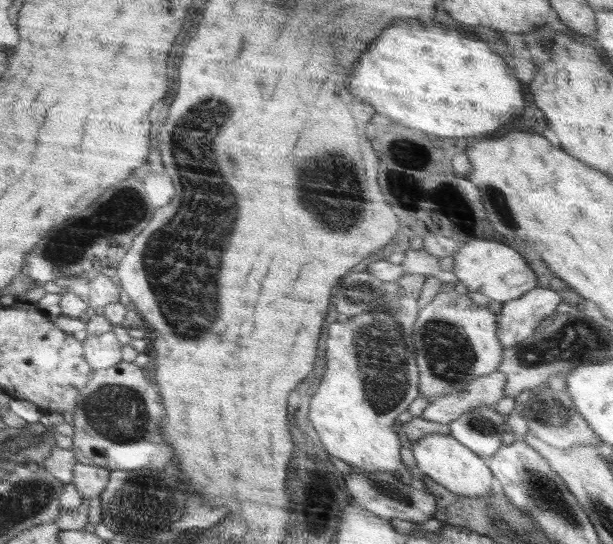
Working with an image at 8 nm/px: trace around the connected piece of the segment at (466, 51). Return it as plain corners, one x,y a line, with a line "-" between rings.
395,19
395,23
360,55
350,75
350,93
370,103
378,114
432,137
490,137
498,133
498,127
502,131
522,113
524,97
520,81
500,54
496,55
484,41
458,31
446,31
446,27
422,27
416,21
400,19

